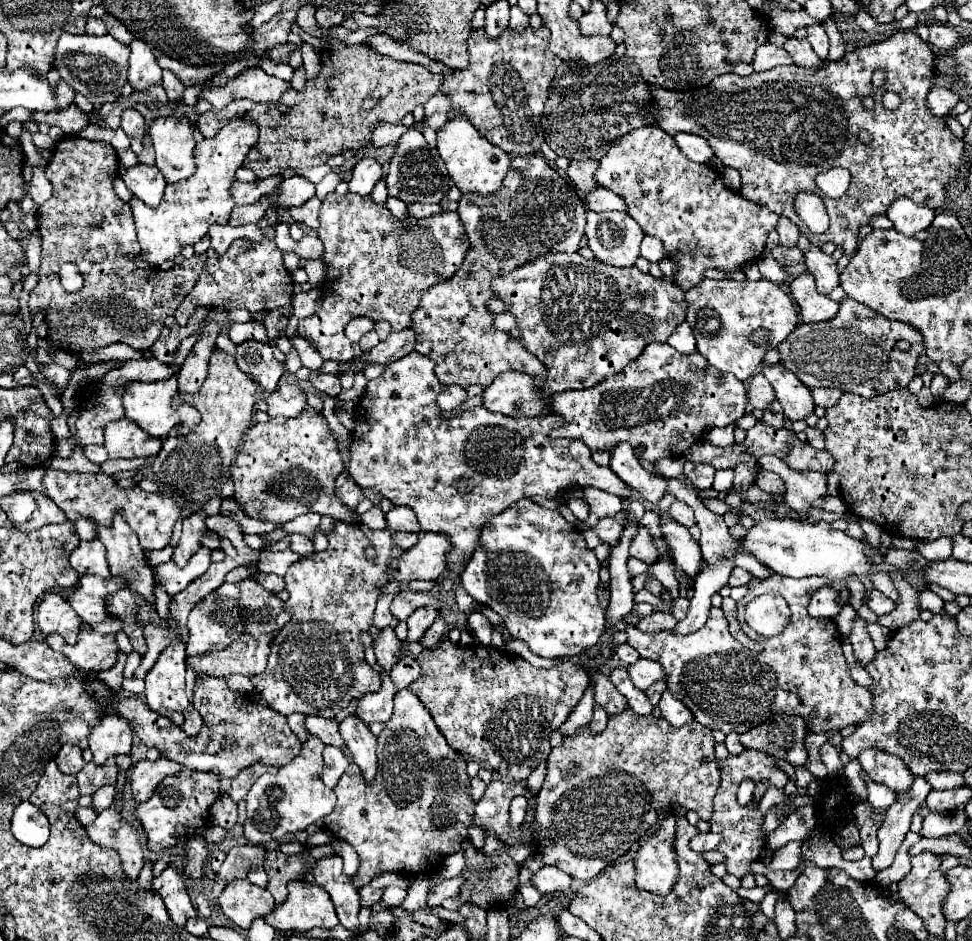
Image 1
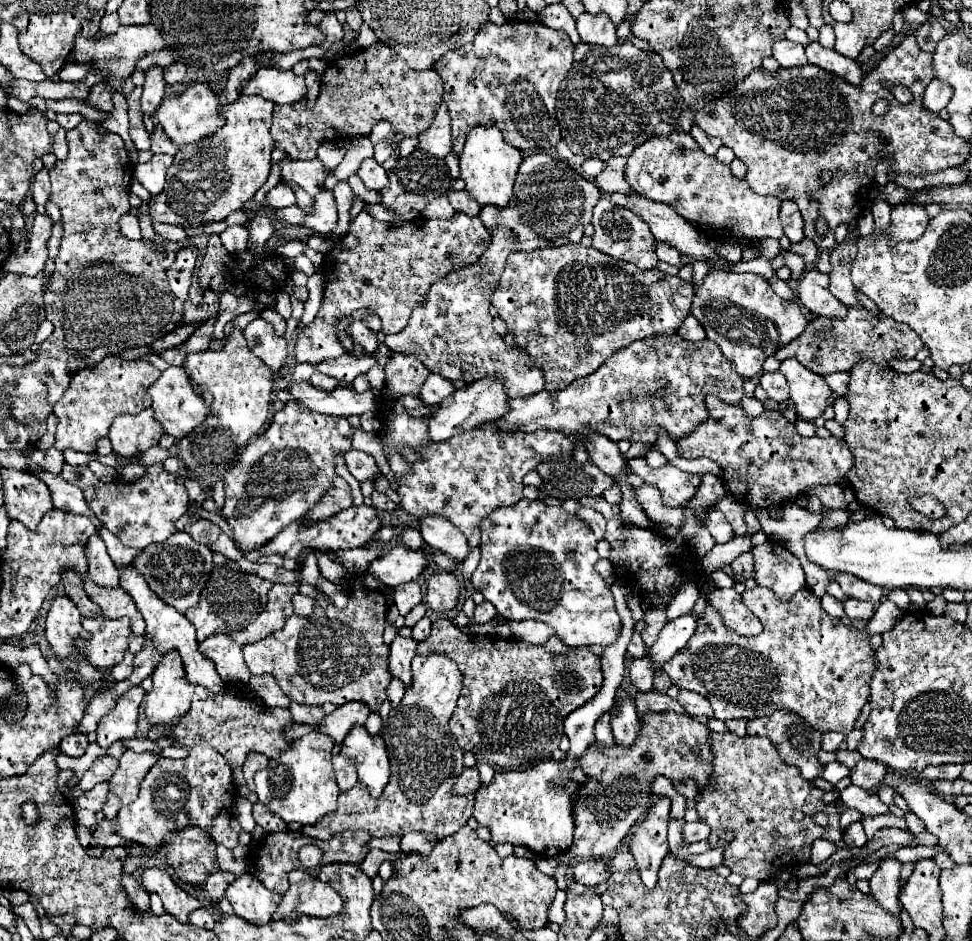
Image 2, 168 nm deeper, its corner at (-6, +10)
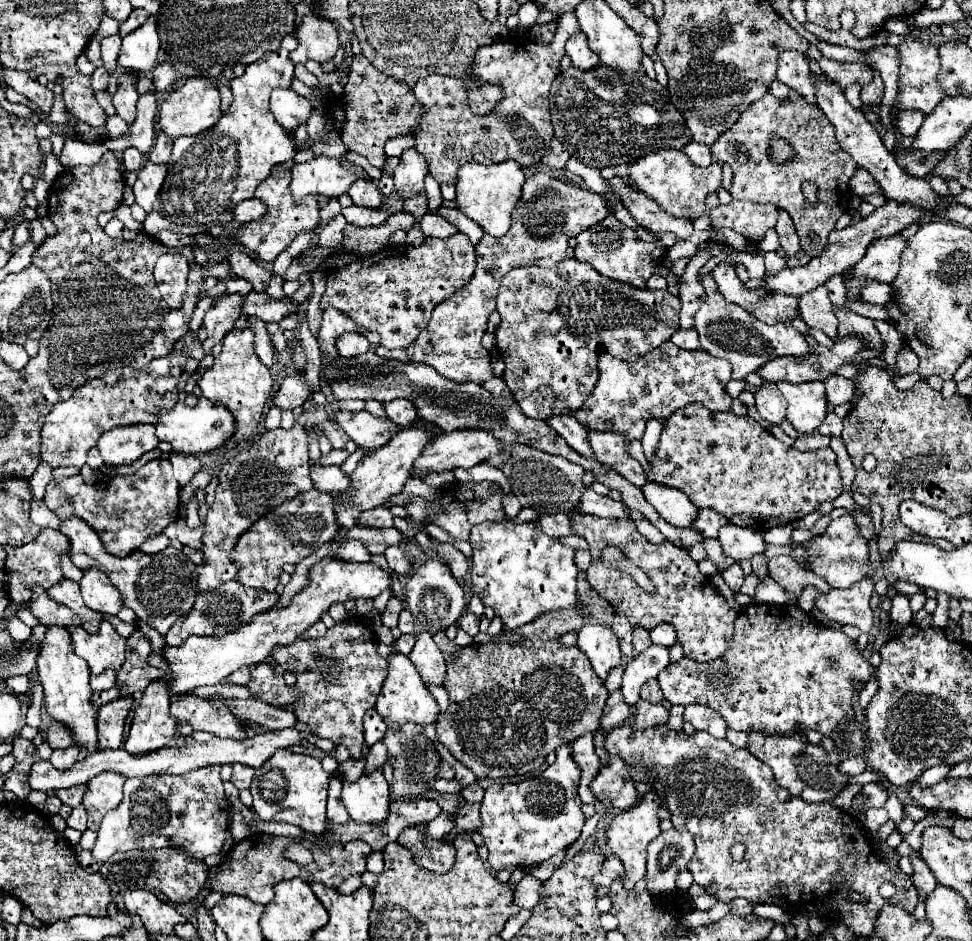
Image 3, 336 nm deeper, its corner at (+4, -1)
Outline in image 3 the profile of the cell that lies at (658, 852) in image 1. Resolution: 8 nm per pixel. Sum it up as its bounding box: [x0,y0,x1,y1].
[606,792,662,890]

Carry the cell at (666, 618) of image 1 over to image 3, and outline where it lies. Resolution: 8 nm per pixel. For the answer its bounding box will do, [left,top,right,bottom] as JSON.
[634,628,650,656]

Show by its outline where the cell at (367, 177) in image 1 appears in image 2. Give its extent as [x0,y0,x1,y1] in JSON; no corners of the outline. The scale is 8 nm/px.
[358,159,388,191]

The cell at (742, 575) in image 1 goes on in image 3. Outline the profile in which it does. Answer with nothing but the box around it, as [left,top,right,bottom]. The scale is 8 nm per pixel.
[722,564,744,592]

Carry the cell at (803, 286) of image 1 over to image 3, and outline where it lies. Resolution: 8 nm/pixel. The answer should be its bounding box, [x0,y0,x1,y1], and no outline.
[800,286,838,338]

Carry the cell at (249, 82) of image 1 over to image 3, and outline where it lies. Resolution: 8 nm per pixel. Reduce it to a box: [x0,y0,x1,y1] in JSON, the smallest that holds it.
[270,88,314,132]

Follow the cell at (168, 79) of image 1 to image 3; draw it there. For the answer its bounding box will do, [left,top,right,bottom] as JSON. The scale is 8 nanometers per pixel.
[152,62,176,92]

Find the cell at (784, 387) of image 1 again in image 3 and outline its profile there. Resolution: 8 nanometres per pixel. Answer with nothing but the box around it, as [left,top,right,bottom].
[776,382,828,434]

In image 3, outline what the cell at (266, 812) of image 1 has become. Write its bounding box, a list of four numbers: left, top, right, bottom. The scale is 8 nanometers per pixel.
[250,750,330,834]

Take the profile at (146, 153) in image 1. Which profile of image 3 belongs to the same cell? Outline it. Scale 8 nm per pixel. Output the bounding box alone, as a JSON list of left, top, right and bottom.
[148,132,174,162]

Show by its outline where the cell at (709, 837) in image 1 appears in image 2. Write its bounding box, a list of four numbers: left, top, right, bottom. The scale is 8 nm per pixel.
[682,821,710,843]

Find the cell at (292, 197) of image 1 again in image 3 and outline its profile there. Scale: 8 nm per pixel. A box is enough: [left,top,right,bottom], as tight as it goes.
[232,198,266,224]

